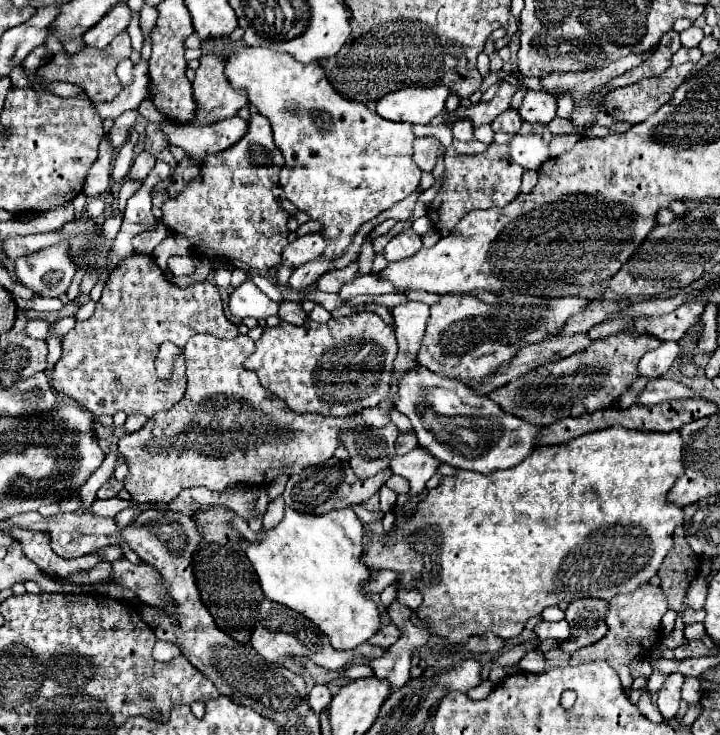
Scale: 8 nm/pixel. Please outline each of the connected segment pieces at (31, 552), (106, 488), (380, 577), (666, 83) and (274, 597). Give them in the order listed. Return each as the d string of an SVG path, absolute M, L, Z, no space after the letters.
M9 527L5 529L7 535L11 535L21 547L23 553L45 573L53 573L57 577L71 577L79 571L89 571L93 569L93 565L97 565L101 561L101 553L89 553L87 557L79 557L79 559L65 559L59 557L53 549L51 549L51 541L47 533L41 531L29 531L29 529L21 529L21 527Z
M111 477L99 491L97 491L97 497L99 499L111 499L111 497L115 497L115 493L119 493L121 491L121 481L117 481L115 477Z
M391 570L379 571L379 573L373 574L372 578L364 584L362 591L365 594L381 593L387 585L391 585L397 577L397 573L393 573Z
M685 63L679 67L669 67L665 73L641 79L633 85L625 85L621 89L613 89L605 97L607 113L619 121L641 123L653 111L663 107L675 93L675 89L687 79L695 63Z
M285 507L283 519L275 527L261 533L263 533L261 541L249 541L245 537L239 537L239 545L249 557L257 573L259 585L263 589L263 595L269 601L281 603L305 615L309 621L313 621L321 631L329 635L331 645L335 649L353 649L377 633L379 629L377 605L367 595L359 593L359 585L367 581L371 575L371 571L359 561L359 557L363 555L363 523L349 507L333 509L321 515L299 513L291 507Z

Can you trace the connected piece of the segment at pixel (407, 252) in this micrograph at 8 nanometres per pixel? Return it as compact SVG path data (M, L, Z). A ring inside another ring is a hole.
M403 229L387 243L383 253L387 261L401 261L405 257L415 255L419 249L421 249L421 237L413 229Z

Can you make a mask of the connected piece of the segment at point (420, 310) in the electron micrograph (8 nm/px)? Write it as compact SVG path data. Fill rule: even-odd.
M409 301L407 305L399 305L393 309L395 317L395 333L399 343L399 355L395 361L393 375L393 397L397 397L397 377L401 377L401 369L409 369L417 357L417 349L425 331L425 323L429 317L429 305Z

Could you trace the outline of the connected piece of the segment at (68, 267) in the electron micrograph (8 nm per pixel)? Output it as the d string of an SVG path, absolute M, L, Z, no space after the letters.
M69 241L15 259L19 281L33 293L43 293L45 297L63 295L71 285L75 271L77 265L73 263Z

